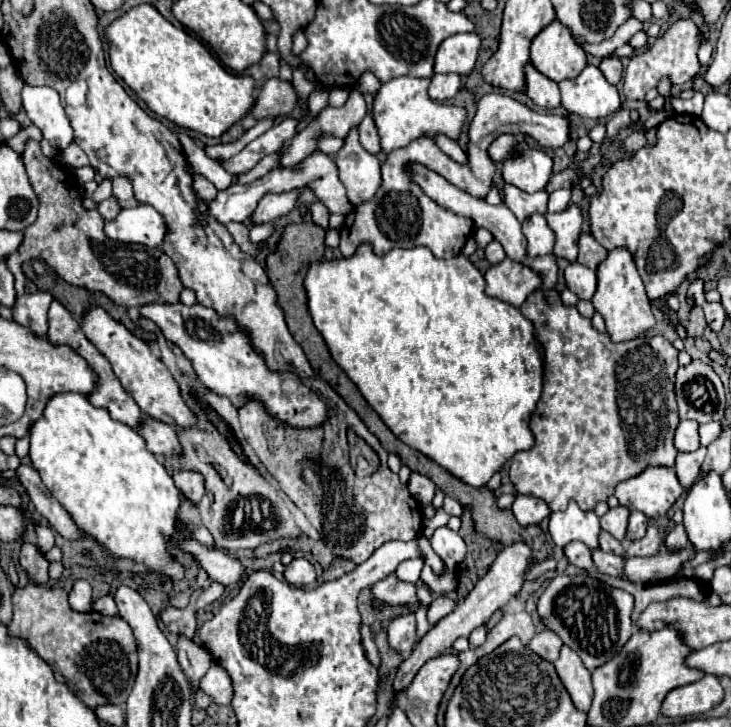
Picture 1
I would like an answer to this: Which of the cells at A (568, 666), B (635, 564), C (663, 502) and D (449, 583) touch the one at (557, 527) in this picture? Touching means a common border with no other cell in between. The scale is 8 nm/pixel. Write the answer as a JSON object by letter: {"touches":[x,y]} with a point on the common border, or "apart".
{"A":"apart","B":"apart","C":"apart","D":"apart"}

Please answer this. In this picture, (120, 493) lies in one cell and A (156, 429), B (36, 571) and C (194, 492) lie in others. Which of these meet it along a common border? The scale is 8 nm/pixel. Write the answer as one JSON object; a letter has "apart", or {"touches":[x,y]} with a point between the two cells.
{"A":{"touches":[146,446]},"B":"apart","C":{"touches":[175,484]}}

